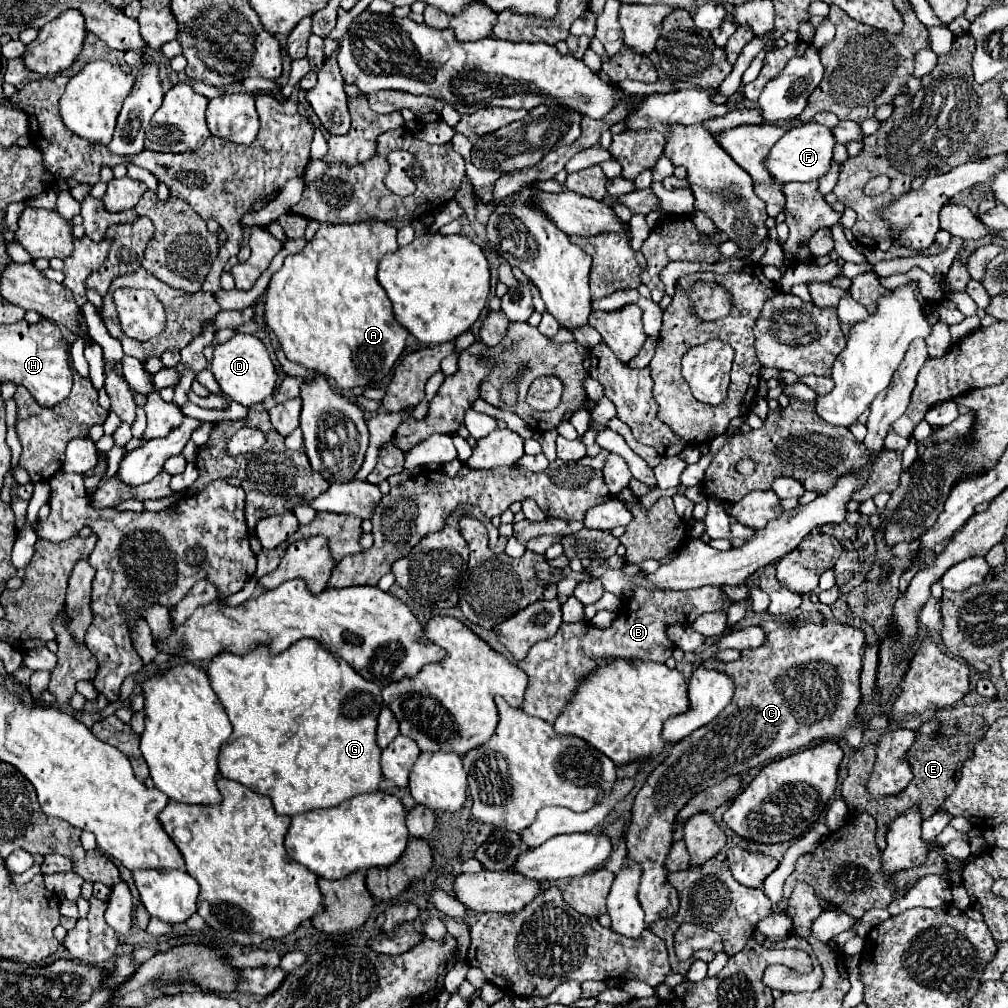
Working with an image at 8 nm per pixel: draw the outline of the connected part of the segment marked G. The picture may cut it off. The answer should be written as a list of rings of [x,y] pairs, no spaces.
[[[299,639],[297,643],[293,643],[285,653],[279,653],[275,657],[271,657],[265,647],[255,649],[253,653],[247,655],[233,655],[233,653],[219,653],[217,657],[213,657],[213,661],[209,661],[207,667],[207,675],[211,681],[213,691],[217,693],[219,701],[223,703],[223,707],[227,709],[229,721],[233,723],[233,735],[227,739],[227,743],[221,747],[221,755],[219,755],[219,771],[223,777],[245,783],[249,789],[271,797],[273,801],[273,809],[277,815],[299,815],[305,811],[315,811],[315,809],[329,809],[329,807],[337,807],[343,801],[349,801],[361,793],[377,793],[379,791],[379,783],[381,783],[381,749],[377,747],[377,715],[383,707],[383,695],[381,695],[381,687],[375,683],[369,683],[365,679],[361,679],[361,675],[357,675],[357,671],[353,671],[349,667],[349,663],[345,663],[345,659],[333,655],[331,651],[327,651],[325,647],[321,647],[317,641],[313,639]]]

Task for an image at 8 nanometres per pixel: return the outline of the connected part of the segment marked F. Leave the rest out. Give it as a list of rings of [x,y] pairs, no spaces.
[[[815,121],[805,123],[801,127],[793,127],[789,129],[771,149],[769,157],[767,157],[767,169],[769,173],[781,181],[781,183],[791,183],[791,181],[817,181],[821,179],[829,167],[831,167],[831,159],[833,159],[833,149],[835,149],[835,141],[833,141],[833,131],[825,125],[819,125]]]

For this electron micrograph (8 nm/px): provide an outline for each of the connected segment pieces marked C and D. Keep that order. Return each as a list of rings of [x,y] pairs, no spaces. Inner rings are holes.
[[[763,621],[761,627],[767,633],[767,641],[757,649],[745,649],[741,651],[739,661],[731,661],[721,665],[705,663],[705,667],[719,667],[723,673],[731,675],[735,681],[735,695],[729,707],[713,719],[713,723],[707,723],[705,727],[699,727],[679,743],[671,747],[669,757],[653,769],[645,785],[635,797],[635,805],[631,809],[631,827],[625,833],[627,841],[627,857],[637,861],[643,867],[641,887],[639,887],[639,903],[645,911],[645,923],[651,925],[657,919],[671,919],[677,913],[679,899],[677,891],[671,883],[667,883],[667,867],[665,859],[673,845],[673,831],[675,831],[675,819],[685,807],[693,795],[703,791],[705,787],[717,785],[725,781],[729,775],[741,775],[753,767],[759,767],[775,757],[795,753],[797,749],[809,745],[817,739],[845,739],[853,749],[861,745],[863,739],[863,727],[857,719],[857,707],[861,703],[861,691],[859,691],[859,679],[861,679],[861,667],[863,667],[863,651],[865,651],[865,633],[863,629],[841,625],[833,621],[825,623],[805,623],[801,627],[785,627],[777,621]]]
[[[237,333],[231,341],[217,345],[215,353],[213,353],[213,361],[211,361],[211,371],[213,371],[221,391],[245,407],[263,403],[269,395],[275,393],[275,385],[277,385],[275,365],[269,357],[267,347],[263,345],[263,341],[257,339],[255,335]]]

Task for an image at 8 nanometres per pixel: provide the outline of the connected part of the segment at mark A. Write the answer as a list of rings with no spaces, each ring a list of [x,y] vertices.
[[[363,221],[363,223],[355,223],[355,225],[321,225],[319,231],[315,233],[315,237],[305,245],[305,249],[297,255],[289,255],[283,263],[283,267],[271,277],[269,281],[269,287],[267,287],[267,299],[265,299],[265,321],[267,325],[271,327],[271,331],[277,335],[277,339],[281,341],[283,345],[283,353],[289,361],[293,363],[299,363],[307,369],[313,369],[313,371],[321,371],[323,375],[331,377],[339,389],[355,389],[355,387],[367,387],[371,385],[373,381],[385,377],[391,367],[395,365],[395,361],[401,357],[403,349],[405,349],[405,343],[407,343],[407,337],[409,337],[409,331],[405,331],[405,327],[401,327],[401,323],[397,323],[395,315],[393,315],[393,307],[391,307],[391,301],[387,297],[387,293],[383,291],[383,287],[379,285],[377,281],[377,265],[379,261],[383,259],[383,255],[387,253],[393,253],[399,249],[397,245],[397,229],[391,225],[391,223],[381,223],[381,221]]]

